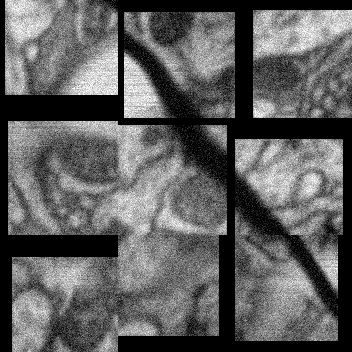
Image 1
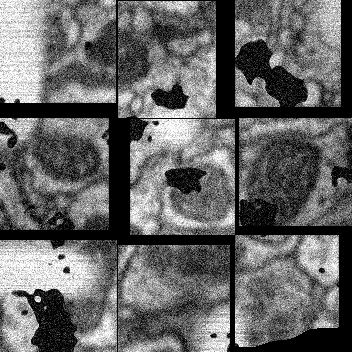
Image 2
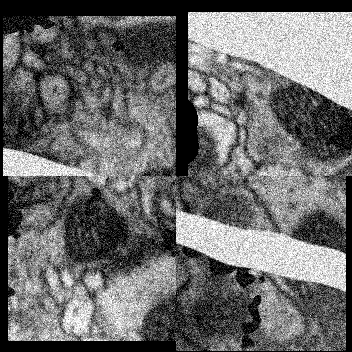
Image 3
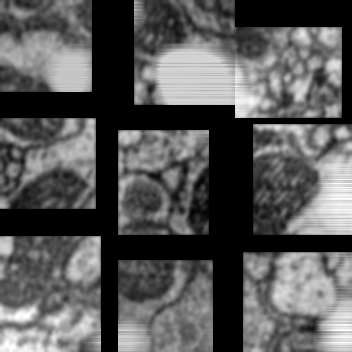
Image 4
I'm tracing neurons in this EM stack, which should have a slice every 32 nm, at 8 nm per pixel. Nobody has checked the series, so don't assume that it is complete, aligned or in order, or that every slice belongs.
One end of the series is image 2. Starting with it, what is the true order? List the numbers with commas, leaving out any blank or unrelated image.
2, 1, 3, 4

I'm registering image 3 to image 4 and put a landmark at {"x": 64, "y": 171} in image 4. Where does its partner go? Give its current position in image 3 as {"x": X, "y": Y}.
{"x": 312, "y": 214}

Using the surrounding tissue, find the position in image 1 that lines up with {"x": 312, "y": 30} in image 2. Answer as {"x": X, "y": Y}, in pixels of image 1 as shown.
{"x": 345, "y": 112}

